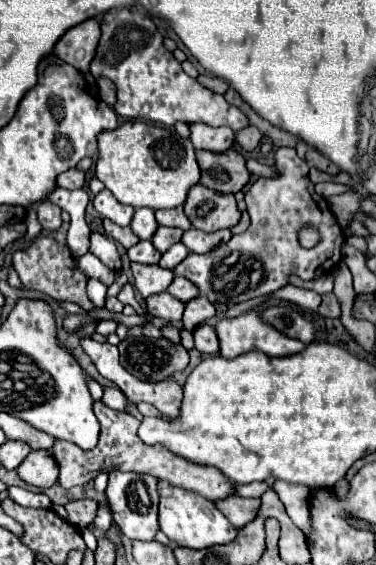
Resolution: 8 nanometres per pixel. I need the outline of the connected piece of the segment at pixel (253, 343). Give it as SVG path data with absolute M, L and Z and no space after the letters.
M255 311L221 319L215 325L215 331L219 337L219 353L227 359L243 355L245 351L261 351L269 357L289 357L305 349L305 343L289 339L271 325L265 325Z

